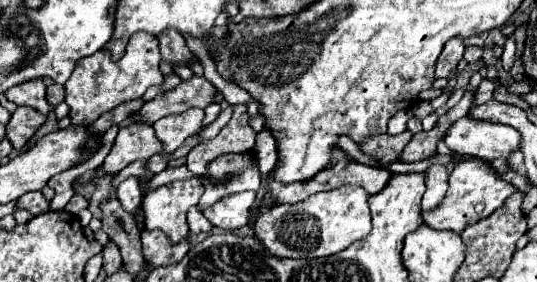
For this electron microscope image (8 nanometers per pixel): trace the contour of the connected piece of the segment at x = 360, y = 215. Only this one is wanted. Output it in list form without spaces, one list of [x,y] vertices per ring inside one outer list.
[[[342,185],[338,189],[310,195],[292,205],[276,205],[260,215],[254,223],[256,237],[276,257],[328,257],[370,233],[368,193],[356,185]]]

